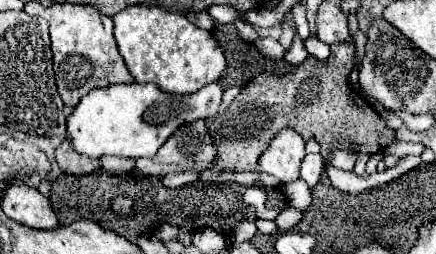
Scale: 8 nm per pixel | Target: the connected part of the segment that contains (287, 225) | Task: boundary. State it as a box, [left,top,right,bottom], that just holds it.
[276,207,302,231]

